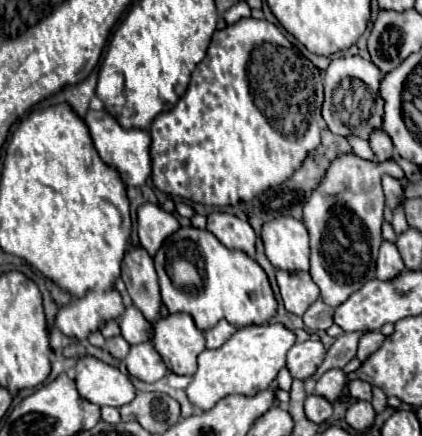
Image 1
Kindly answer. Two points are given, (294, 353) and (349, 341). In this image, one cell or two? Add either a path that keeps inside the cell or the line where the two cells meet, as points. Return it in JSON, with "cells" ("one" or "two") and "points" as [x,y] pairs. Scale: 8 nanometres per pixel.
{"cells":"two","points":[[306,382],[309,378],[312,378],[316,374],[318,367],[322,366],[322,363],[326,358],[327,350]]}

